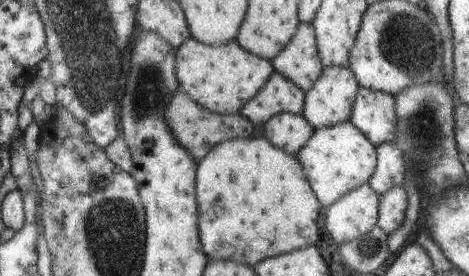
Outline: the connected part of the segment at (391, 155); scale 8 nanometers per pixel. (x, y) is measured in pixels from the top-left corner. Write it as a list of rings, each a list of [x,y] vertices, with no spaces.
[[[394,142],[382,143],[375,145],[377,153],[377,164],[370,178],[370,187],[380,197],[392,187],[400,187],[405,183],[406,160],[400,147]]]

